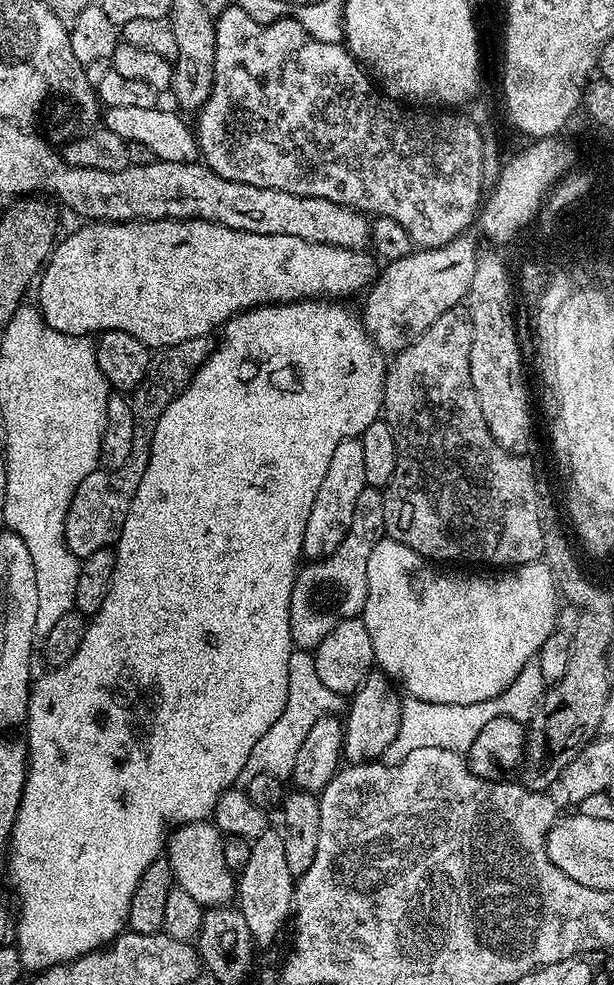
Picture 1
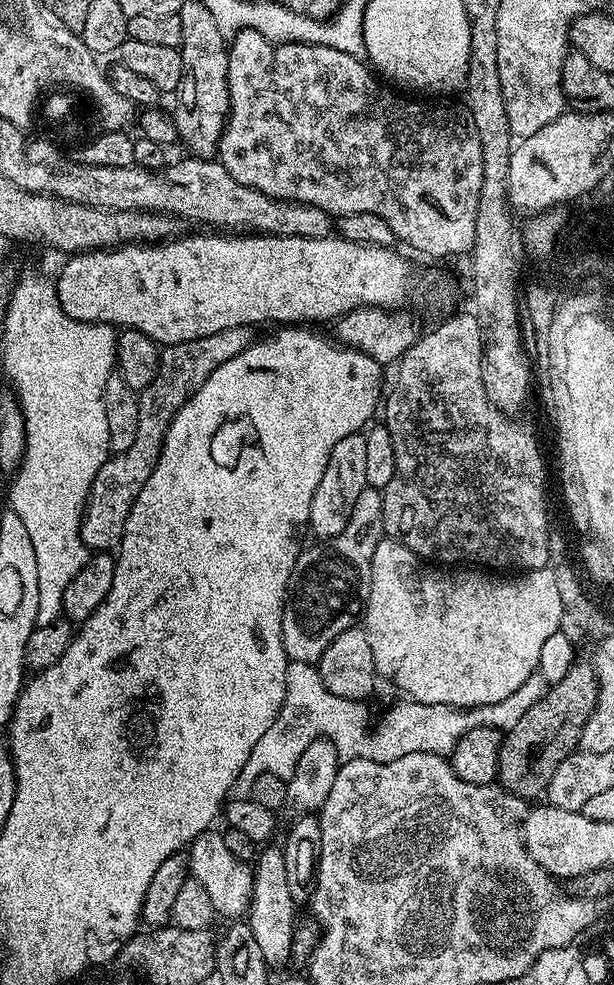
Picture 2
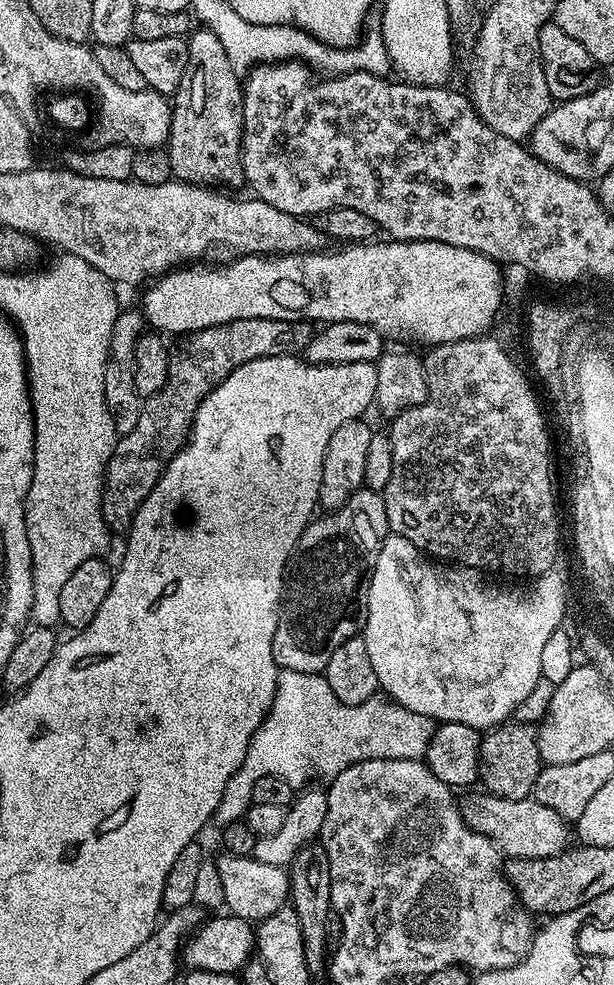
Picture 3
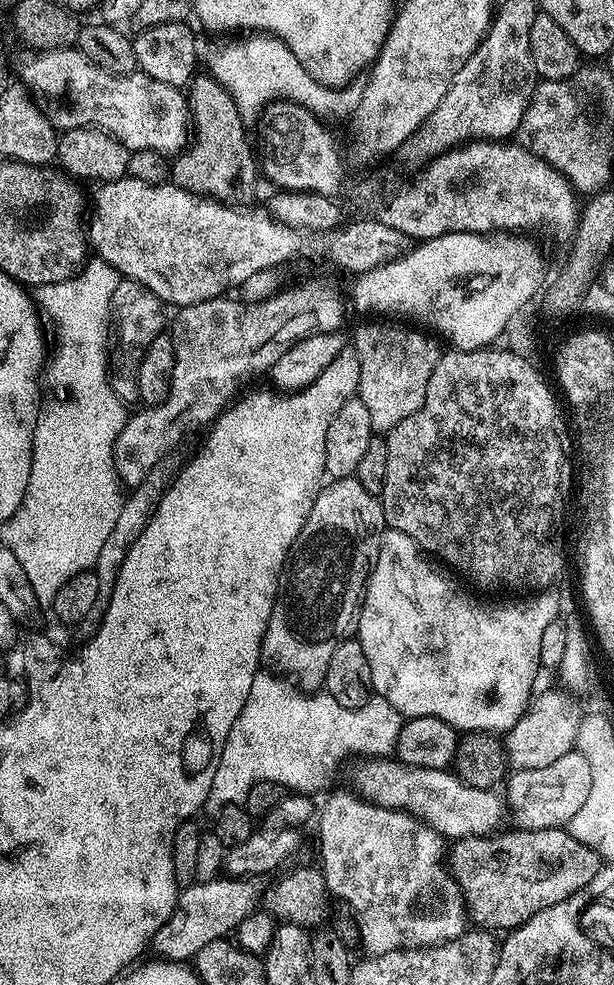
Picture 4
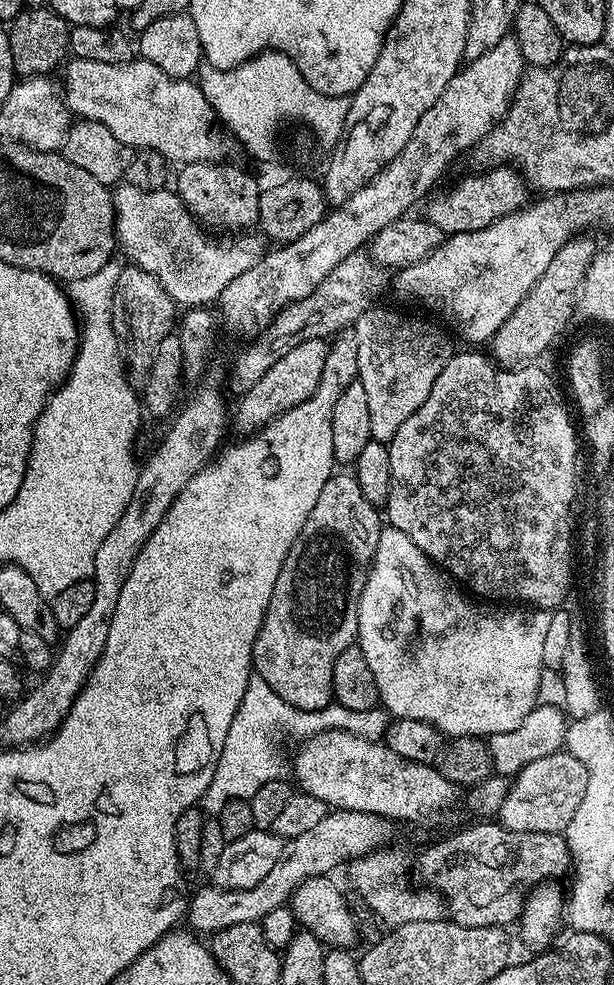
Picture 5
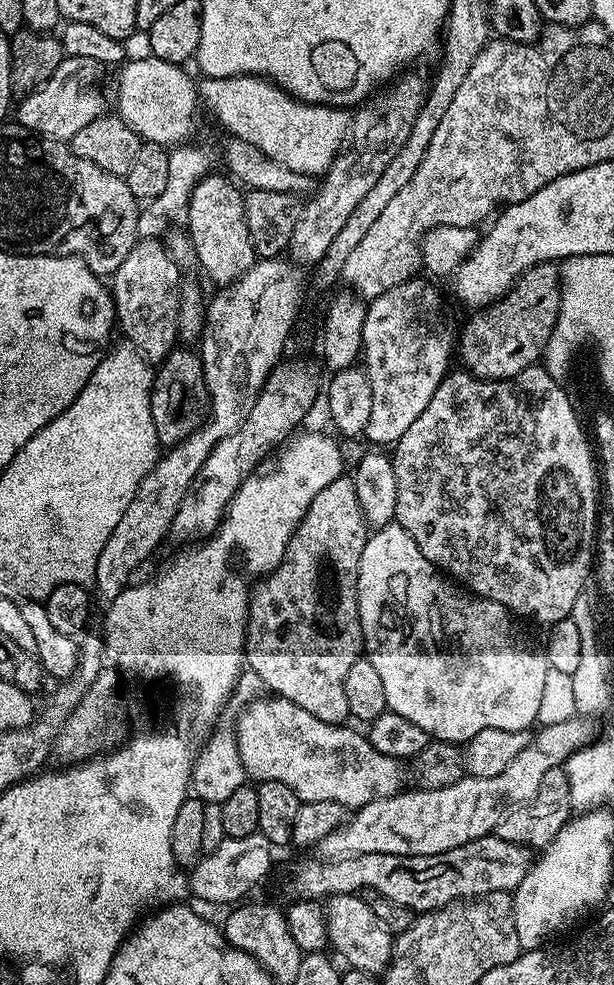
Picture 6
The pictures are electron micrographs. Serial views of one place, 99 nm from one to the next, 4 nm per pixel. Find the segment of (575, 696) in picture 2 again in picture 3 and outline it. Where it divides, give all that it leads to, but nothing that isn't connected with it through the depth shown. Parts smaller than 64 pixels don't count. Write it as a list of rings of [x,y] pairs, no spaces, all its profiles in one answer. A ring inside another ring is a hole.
[[[505,722],[483,733],[480,741],[480,775],[479,783],[484,783],[483,791],[493,796],[510,798],[511,800],[527,800],[533,795],[536,779],[542,767],[538,742],[536,741],[537,729],[528,725],[528,722]]]

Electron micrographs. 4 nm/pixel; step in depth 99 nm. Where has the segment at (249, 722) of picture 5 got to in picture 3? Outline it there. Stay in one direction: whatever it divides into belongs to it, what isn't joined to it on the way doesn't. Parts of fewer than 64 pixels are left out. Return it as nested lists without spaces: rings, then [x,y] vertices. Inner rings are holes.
[[[277,671],[274,702],[252,735],[246,758],[226,782],[222,802],[216,807],[215,823],[223,826],[247,817],[258,778],[277,776],[300,790],[315,776],[331,782],[358,762],[419,760],[436,729],[429,716],[414,714],[414,710],[406,710],[406,706],[383,694],[371,696],[358,706],[346,706],[334,698],[334,690],[330,690],[323,674]]]

